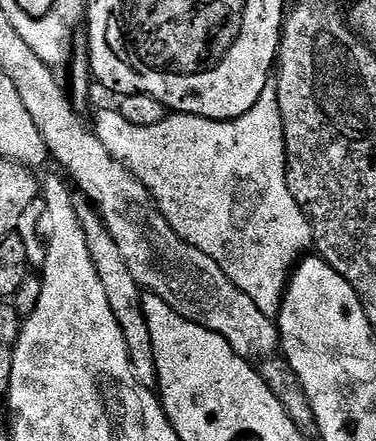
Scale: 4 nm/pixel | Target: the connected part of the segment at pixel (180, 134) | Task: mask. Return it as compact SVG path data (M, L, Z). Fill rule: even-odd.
M267 94L259 98L258 102L254 104L253 110L249 110L244 116L239 116L233 121L207 120L203 116L171 114L165 120L157 122L155 126L135 126L130 125L115 110L111 110L111 112L107 112L103 116L104 122L111 127L112 134L115 136L123 136L123 141L119 144L119 152L117 151L118 159L126 165L127 171L139 179L147 187L148 191L151 192L155 203L159 205L165 219L168 220L171 228L177 233L180 239L186 241L199 251L204 252L204 254L211 256L212 260L217 262L222 272L242 292L249 294L249 298L253 298L253 302L266 316L272 318L278 317L279 305L283 302L283 294L287 291L287 282L295 265L304 259L305 253L313 244L311 221L308 220L307 213L294 200L293 194L290 193L290 188L287 185L289 169L286 164L286 149L281 146L275 149L275 136L277 140L277 134L276 131L275 134L271 131L271 127L275 129L280 127L280 116L281 110L279 109L278 97L273 94Z

